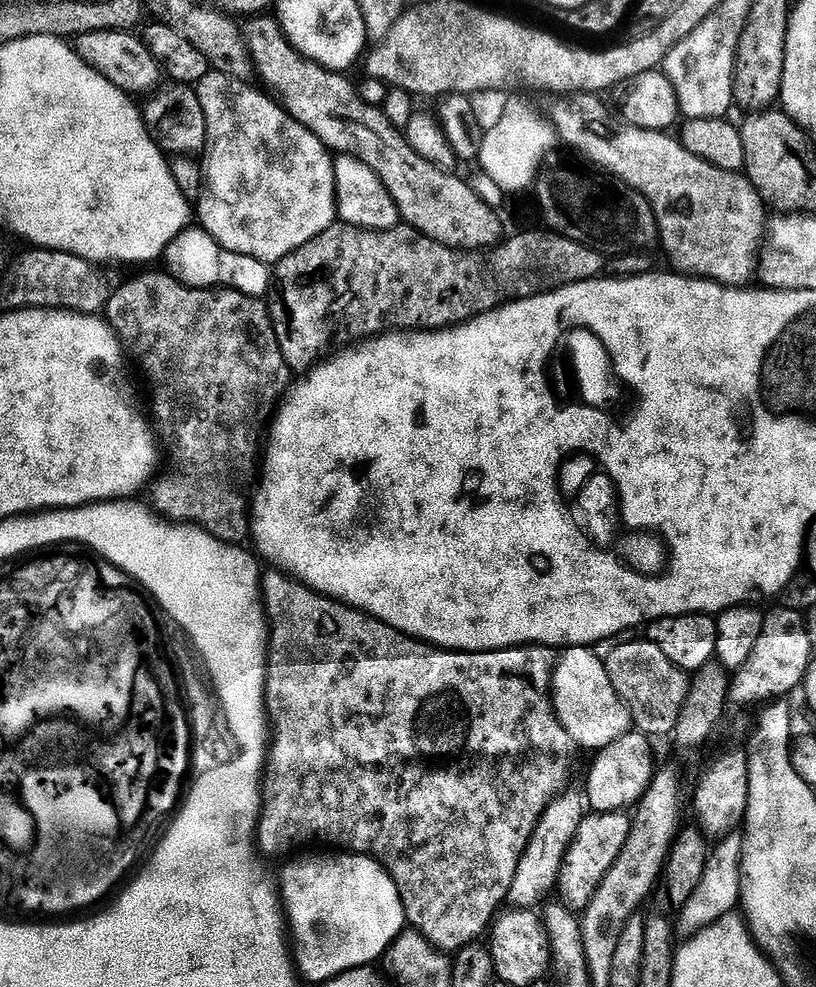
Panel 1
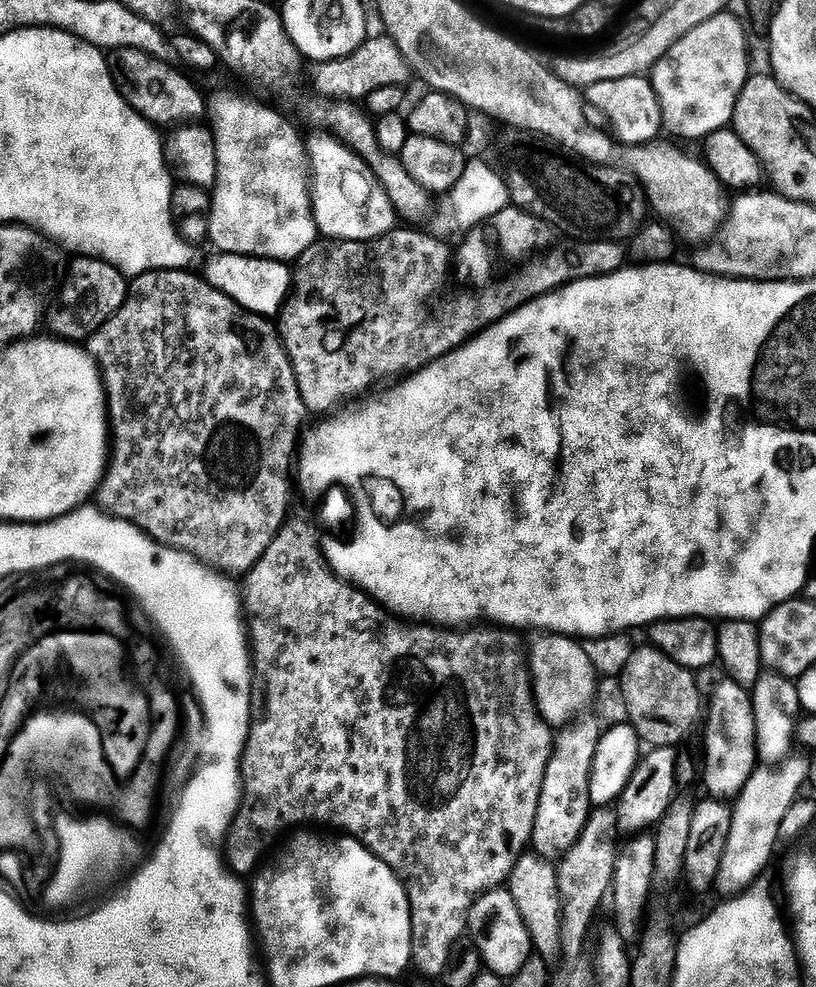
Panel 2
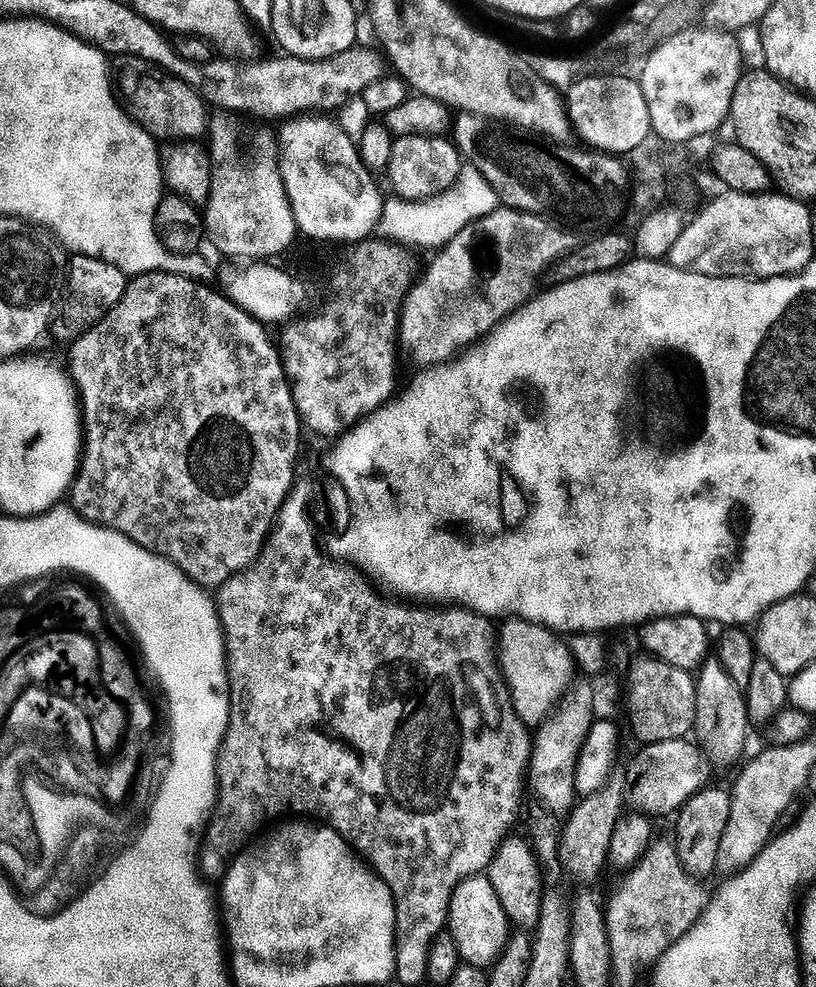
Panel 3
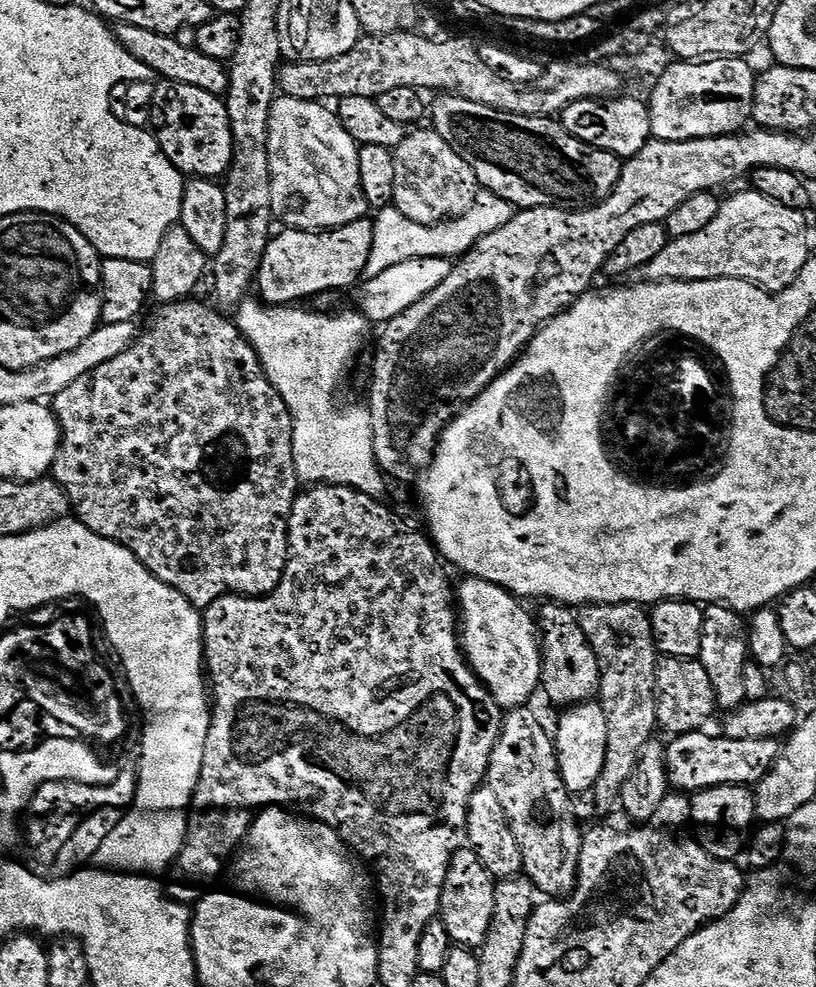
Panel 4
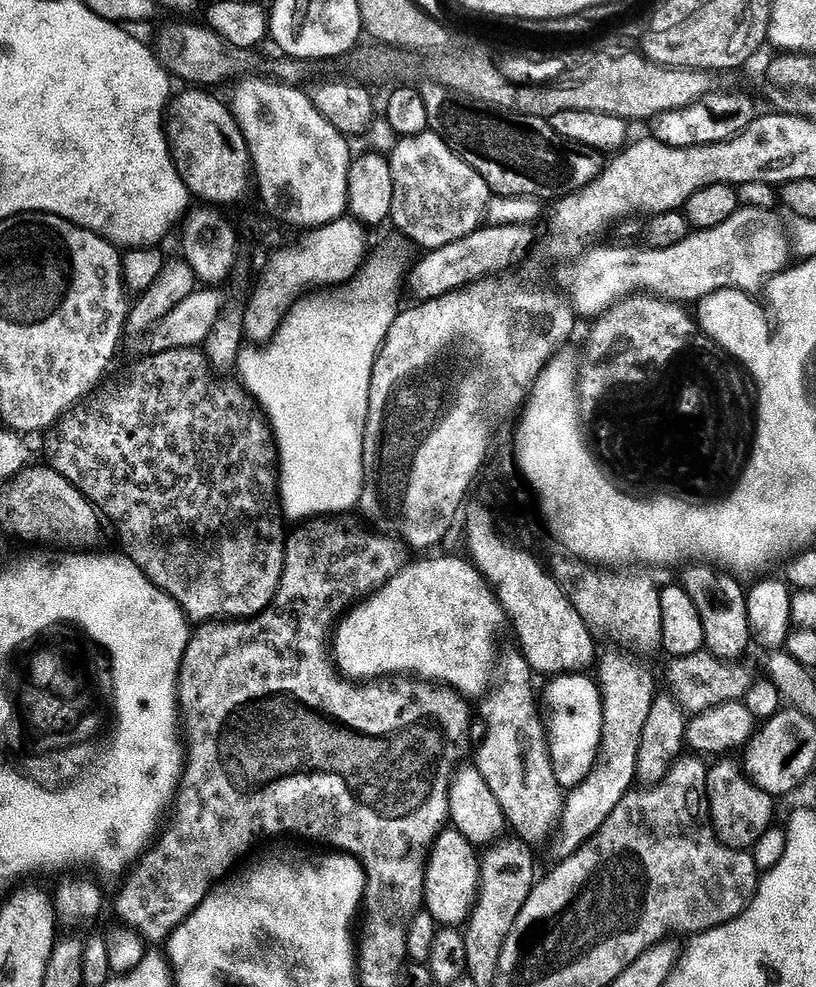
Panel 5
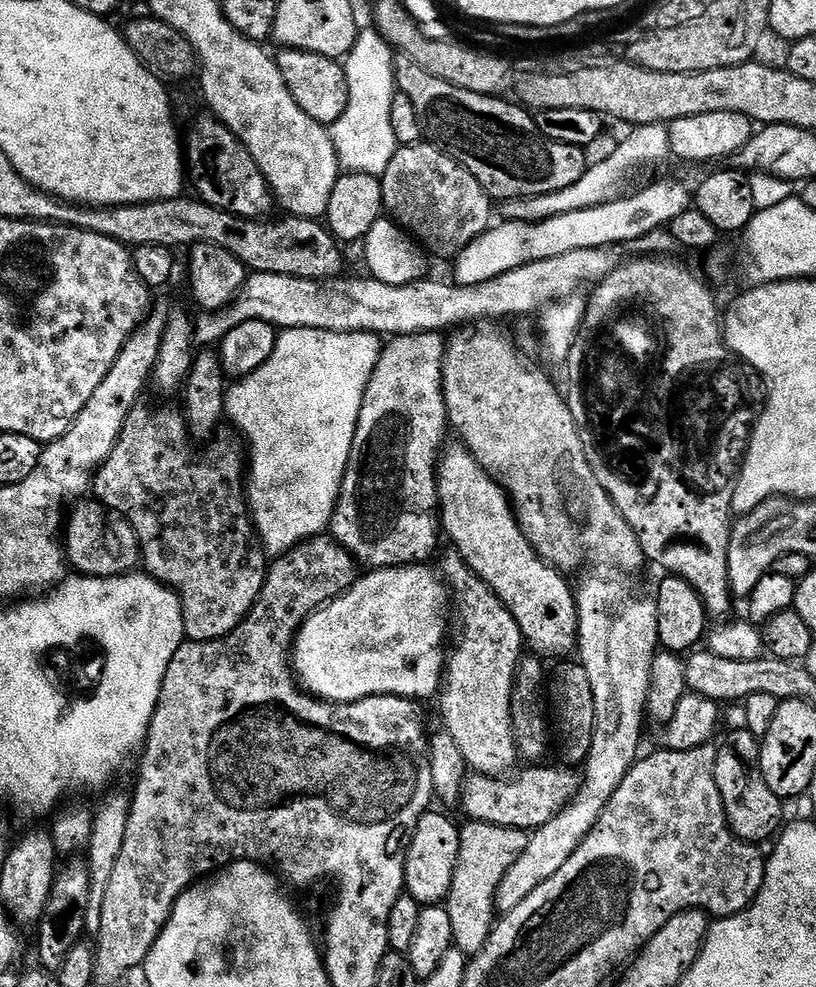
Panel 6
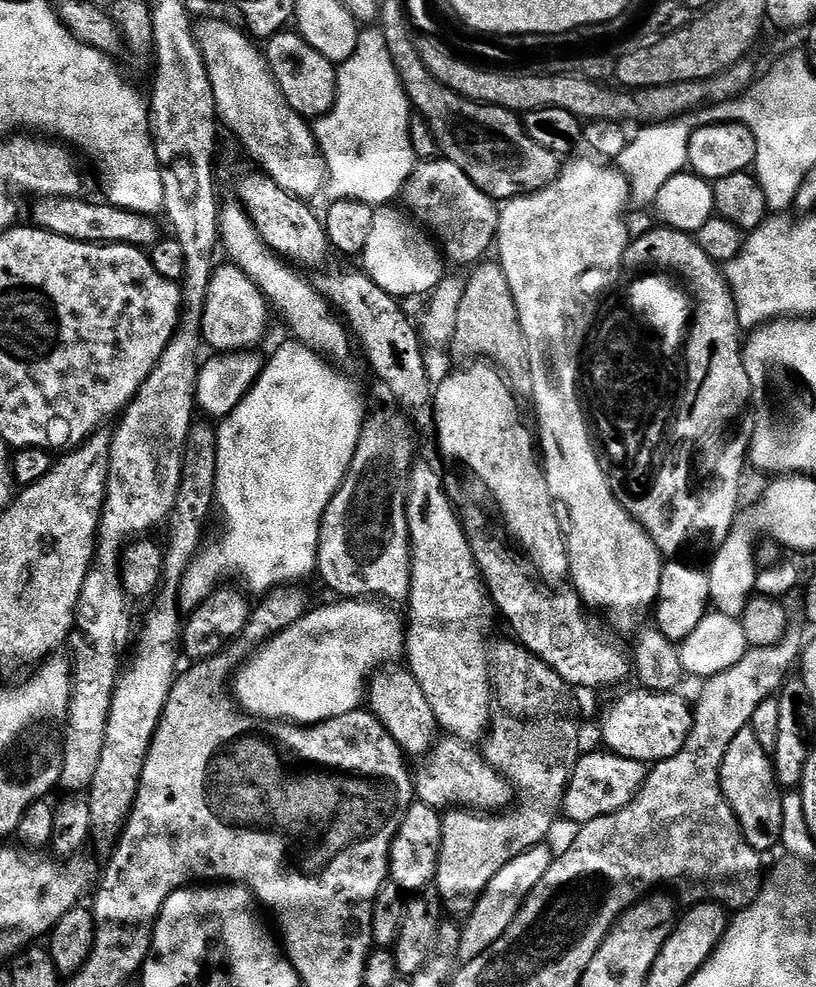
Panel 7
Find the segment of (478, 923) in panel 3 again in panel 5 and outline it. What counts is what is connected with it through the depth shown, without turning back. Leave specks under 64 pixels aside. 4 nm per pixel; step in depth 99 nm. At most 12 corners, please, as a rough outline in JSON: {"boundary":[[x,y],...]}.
{"boundary":[[455,830],[433,844],[423,907],[460,926],[480,892],[477,849]]}

